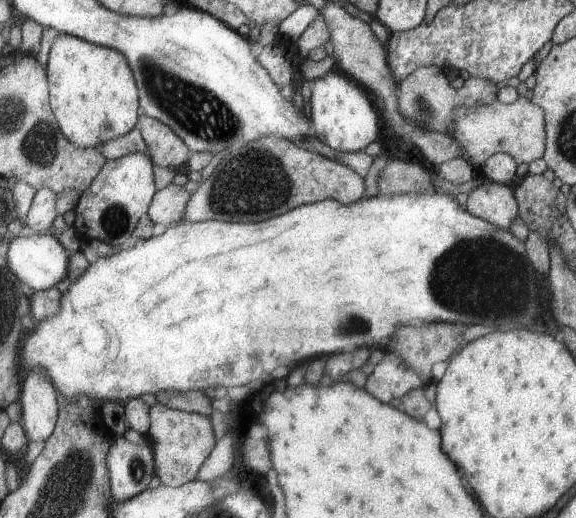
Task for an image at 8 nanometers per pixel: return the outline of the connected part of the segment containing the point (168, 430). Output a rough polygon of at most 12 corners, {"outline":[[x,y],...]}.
{"outline":[[151,407],[156,477],[197,480],[217,444],[210,416]]}

